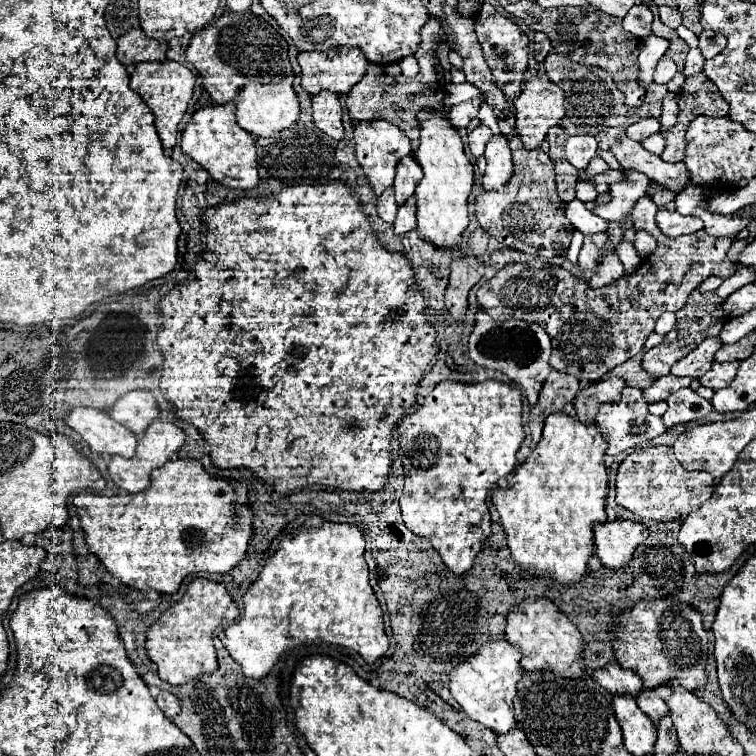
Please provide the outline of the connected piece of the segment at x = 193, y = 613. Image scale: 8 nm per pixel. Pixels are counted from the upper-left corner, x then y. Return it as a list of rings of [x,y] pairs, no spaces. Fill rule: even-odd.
[[[195,578],[189,582],[185,596],[167,608],[161,618],[147,630],[147,656],[157,664],[157,674],[171,686],[187,684],[189,680],[217,670],[217,654],[213,632],[219,624],[233,623],[241,615],[223,584]]]

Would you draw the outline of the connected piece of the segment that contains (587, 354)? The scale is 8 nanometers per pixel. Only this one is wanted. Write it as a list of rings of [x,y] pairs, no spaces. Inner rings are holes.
[[[643,196],[637,206],[631,212],[633,228],[635,232],[645,230],[653,234],[657,240],[657,250],[647,256],[639,270],[633,274],[623,274],[615,284],[607,288],[591,288],[583,278],[569,274],[563,268],[545,264],[541,260],[531,260],[525,264],[509,264],[503,270],[499,270],[485,286],[477,290],[477,302],[479,308],[483,308],[495,322],[509,320],[509,318],[521,318],[525,322],[537,322],[543,326],[543,330],[549,334],[553,344],[553,364],[555,370],[573,374],[583,382],[599,380],[607,372],[611,372],[617,364],[633,358],[645,344],[647,336],[653,332],[657,318],[663,312],[679,312],[687,300],[687,296],[707,278],[707,276],[721,276],[729,278],[737,270],[737,266],[727,258],[729,246],[735,242],[735,238],[709,236],[705,230],[699,230],[695,234],[687,234],[681,238],[669,238],[665,236],[655,222],[657,206],[649,196]]]

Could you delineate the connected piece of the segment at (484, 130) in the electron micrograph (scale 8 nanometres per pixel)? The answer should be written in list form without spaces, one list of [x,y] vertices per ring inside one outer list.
[[[477,126],[473,132],[469,132],[469,136],[467,136],[467,146],[469,146],[469,150],[471,150],[471,154],[475,156],[475,158],[479,158],[479,156],[483,156],[483,152],[485,152],[485,144],[487,144],[487,140],[493,136],[493,132],[491,132],[491,128],[487,128],[487,126]]]

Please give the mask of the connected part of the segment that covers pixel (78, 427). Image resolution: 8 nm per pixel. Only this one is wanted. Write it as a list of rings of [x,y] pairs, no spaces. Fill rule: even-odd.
[[[75,408],[69,412],[65,422],[81,434],[81,438],[97,454],[119,454],[123,458],[131,458],[135,454],[137,436],[123,424],[115,422],[107,412],[97,408]]]

